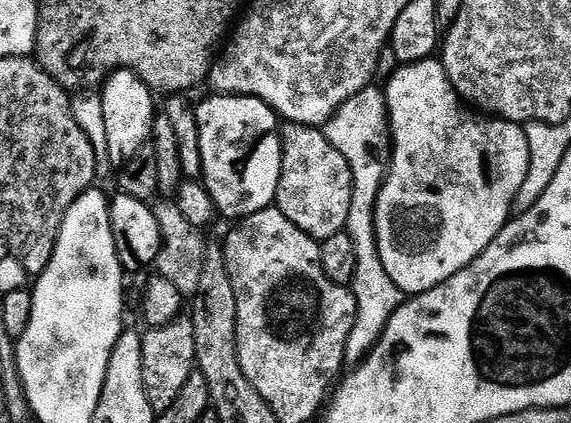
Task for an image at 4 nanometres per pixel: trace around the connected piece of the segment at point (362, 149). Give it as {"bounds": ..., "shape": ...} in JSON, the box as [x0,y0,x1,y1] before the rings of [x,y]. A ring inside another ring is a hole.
{"bounds":[326,88,402,364],"shape":[[[365,88],[355,94],[341,110],[333,116],[326,127],[326,137],[330,144],[350,164],[352,173],[352,199],[350,216],[346,232],[354,244],[356,253],[356,275],[352,277],[350,287],[356,297],[356,323],[354,332],[346,348],[346,359],[349,363],[359,364],[372,352],[380,335],[388,327],[392,313],[402,305],[402,295],[396,285],[386,276],[382,268],[380,253],[376,247],[376,201],[388,173],[390,161],[390,131],[388,129],[388,108],[384,104],[384,95],[379,89]]]}

